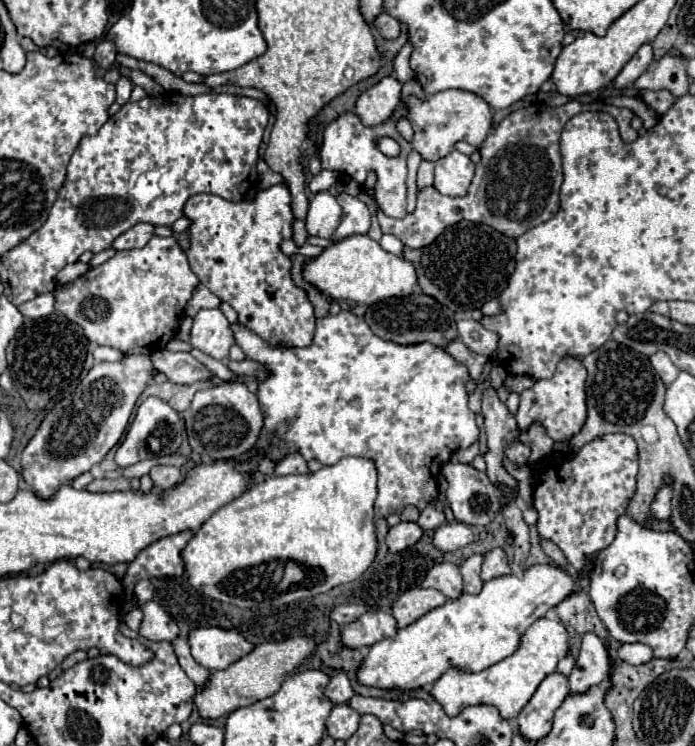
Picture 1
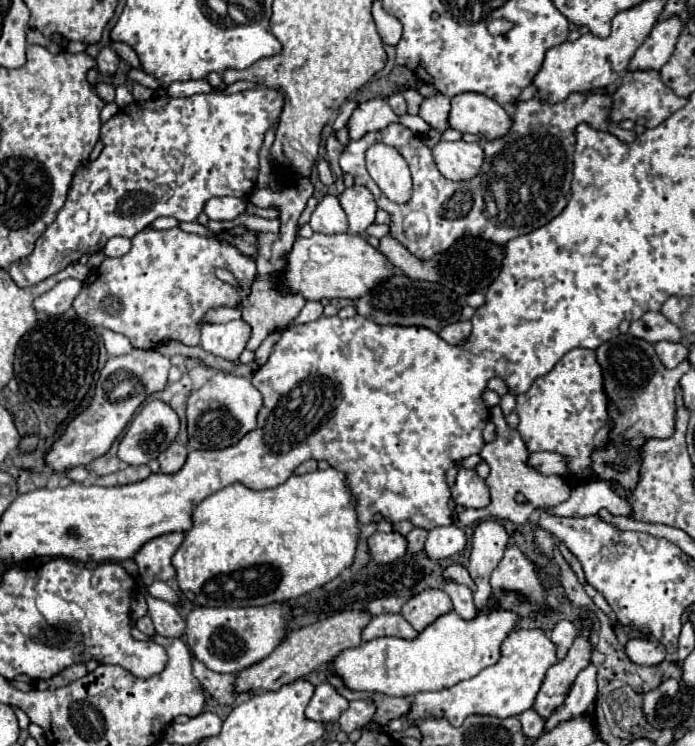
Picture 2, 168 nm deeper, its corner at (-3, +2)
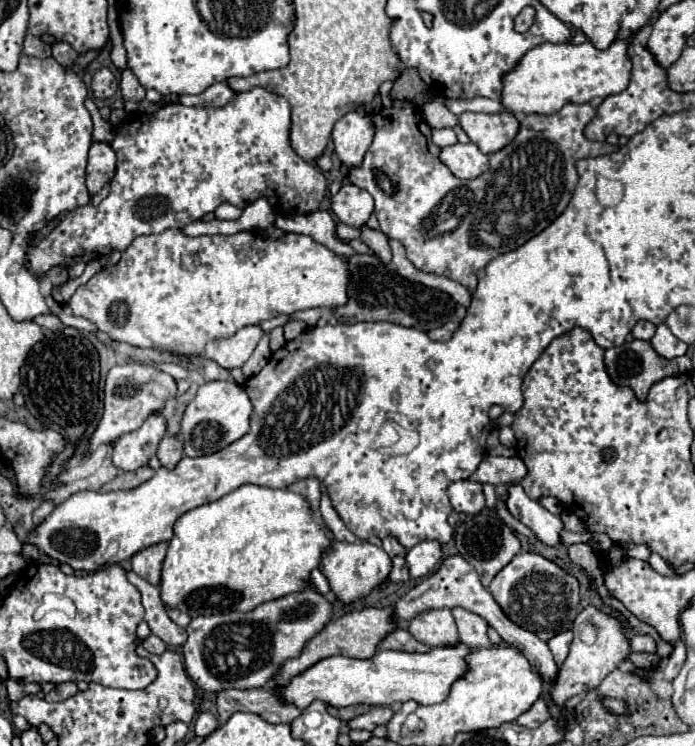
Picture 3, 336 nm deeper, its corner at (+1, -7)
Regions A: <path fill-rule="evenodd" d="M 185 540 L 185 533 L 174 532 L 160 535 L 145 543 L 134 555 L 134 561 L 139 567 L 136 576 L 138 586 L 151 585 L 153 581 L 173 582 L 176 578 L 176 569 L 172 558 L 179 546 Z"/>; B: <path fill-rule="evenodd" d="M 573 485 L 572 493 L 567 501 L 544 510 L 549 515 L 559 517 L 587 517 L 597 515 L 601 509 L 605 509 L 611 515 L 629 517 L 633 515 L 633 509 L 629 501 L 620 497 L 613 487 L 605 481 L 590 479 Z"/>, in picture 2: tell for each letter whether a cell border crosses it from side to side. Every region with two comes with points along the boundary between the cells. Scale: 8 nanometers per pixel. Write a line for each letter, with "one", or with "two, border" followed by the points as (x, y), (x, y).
A: one
B: one

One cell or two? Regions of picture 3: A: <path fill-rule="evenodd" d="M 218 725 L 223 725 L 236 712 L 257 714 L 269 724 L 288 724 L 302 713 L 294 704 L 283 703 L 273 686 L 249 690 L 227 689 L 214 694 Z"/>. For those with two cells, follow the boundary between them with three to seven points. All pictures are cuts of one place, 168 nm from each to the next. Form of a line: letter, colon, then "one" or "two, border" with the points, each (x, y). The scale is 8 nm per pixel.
A: one

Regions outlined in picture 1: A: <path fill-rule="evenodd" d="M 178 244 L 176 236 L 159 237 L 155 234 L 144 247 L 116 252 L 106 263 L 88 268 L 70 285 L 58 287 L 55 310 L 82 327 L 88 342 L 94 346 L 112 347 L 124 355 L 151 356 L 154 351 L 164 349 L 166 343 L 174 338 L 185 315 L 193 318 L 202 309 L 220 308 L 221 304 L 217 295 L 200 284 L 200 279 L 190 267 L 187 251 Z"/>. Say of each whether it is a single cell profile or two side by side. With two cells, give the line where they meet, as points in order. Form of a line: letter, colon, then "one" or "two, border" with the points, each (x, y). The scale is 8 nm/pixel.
A: two, border (201, 284), (187, 301), (184, 307), (185, 314)

